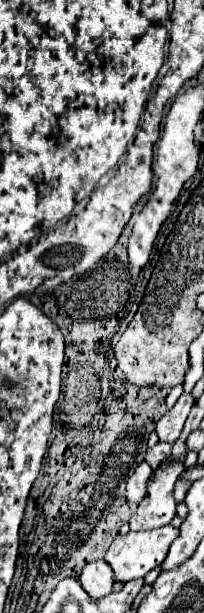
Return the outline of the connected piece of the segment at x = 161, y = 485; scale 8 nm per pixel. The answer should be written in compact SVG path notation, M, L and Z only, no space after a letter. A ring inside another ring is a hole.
M170 461L156 471L156 477L150 481L148 491L138 505L136 513L130 519L132 531L146 531L158 529L172 521L176 515L176 499L174 499L174 483L178 475L184 471L184 465Z

